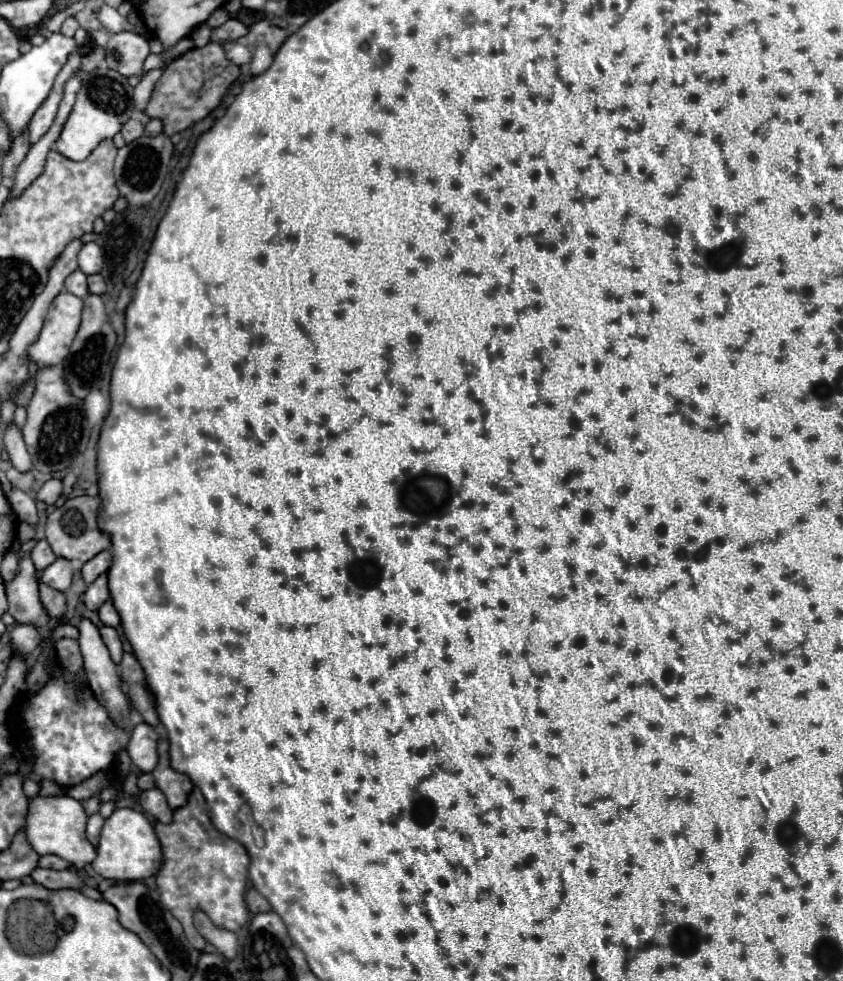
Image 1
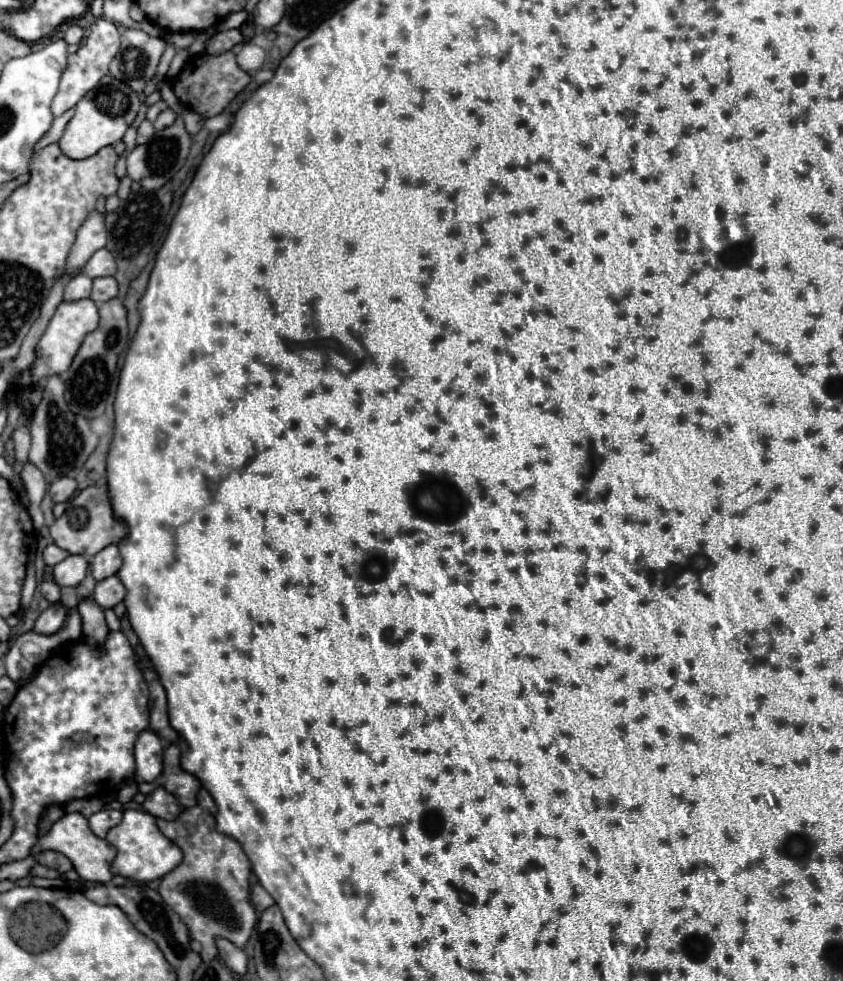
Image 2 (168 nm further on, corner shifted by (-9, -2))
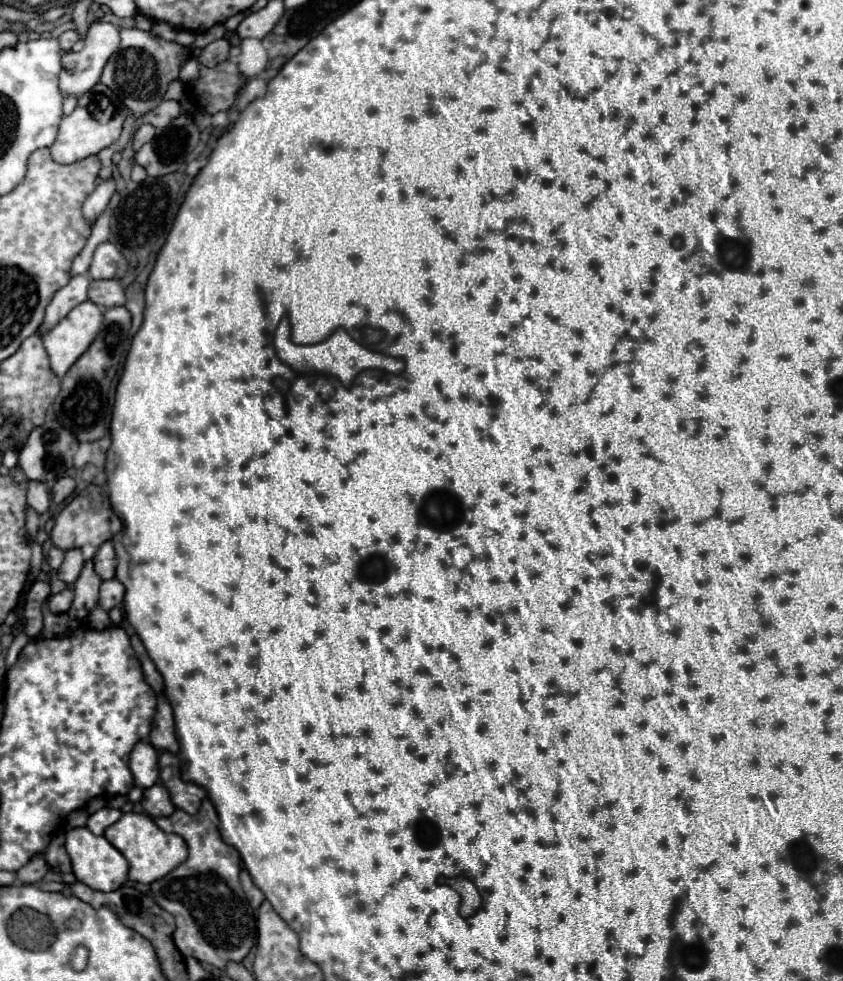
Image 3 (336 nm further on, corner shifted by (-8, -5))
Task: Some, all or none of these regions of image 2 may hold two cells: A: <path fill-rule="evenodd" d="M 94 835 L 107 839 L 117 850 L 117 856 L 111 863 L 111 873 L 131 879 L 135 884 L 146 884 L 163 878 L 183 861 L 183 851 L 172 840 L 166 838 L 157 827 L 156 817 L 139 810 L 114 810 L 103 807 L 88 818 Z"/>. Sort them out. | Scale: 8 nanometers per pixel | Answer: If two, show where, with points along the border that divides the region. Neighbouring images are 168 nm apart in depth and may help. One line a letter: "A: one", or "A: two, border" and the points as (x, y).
A: two, border (122, 811), (120, 820), (107, 833), (106, 838)

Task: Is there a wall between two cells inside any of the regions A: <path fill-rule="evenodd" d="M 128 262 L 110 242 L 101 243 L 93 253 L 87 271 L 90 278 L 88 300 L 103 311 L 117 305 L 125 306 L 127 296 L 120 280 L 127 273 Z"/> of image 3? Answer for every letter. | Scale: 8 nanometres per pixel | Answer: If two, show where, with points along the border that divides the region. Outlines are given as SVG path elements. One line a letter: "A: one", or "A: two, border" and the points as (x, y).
A: two, border (90, 280), (116, 278), (119, 281)

